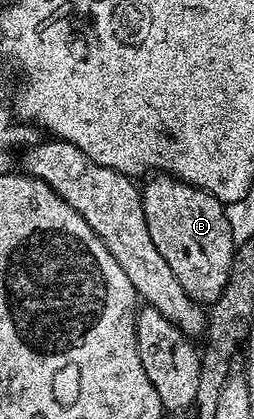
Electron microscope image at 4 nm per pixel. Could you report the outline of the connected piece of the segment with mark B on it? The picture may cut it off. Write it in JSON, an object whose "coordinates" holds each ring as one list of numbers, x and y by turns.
{"coordinates":[[162,180,141,187,144,220,148,220,148,236,156,244,156,252,164,256,172,276,180,280,180,288,199,304,220,300,228,272,232,268,236,245,225,216,225,205,216,196,187,182]]}

